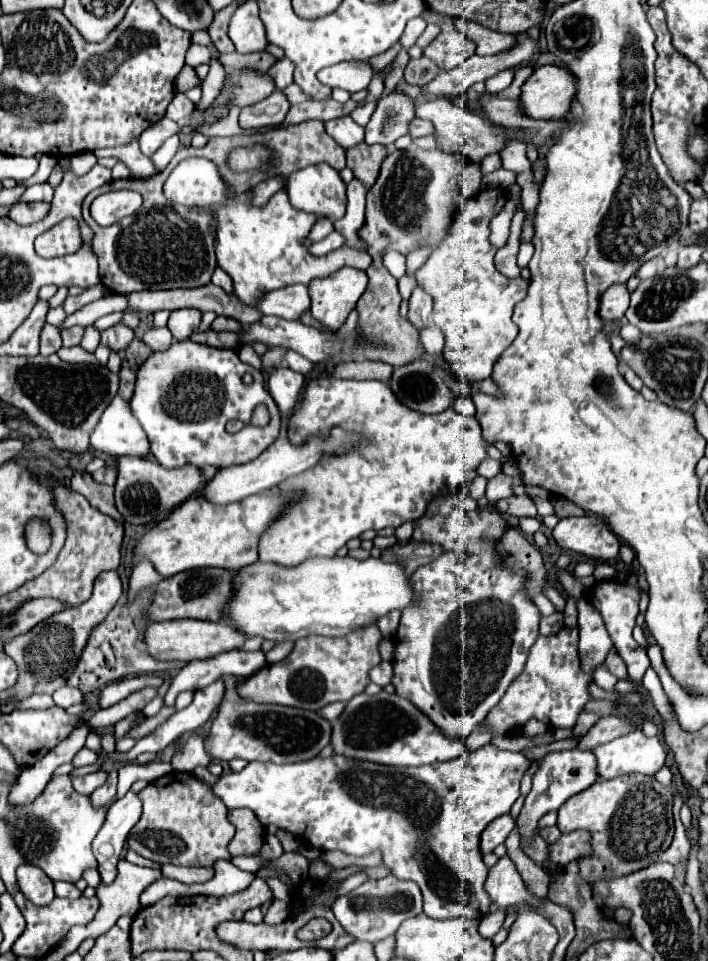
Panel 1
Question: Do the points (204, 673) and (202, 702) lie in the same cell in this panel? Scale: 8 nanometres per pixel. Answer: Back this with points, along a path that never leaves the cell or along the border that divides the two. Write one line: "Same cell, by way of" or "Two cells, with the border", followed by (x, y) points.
Two cells, with the border (195, 692), (199, 689), (204, 689), (205, 687), (211, 686), (215, 681), (218, 680)

